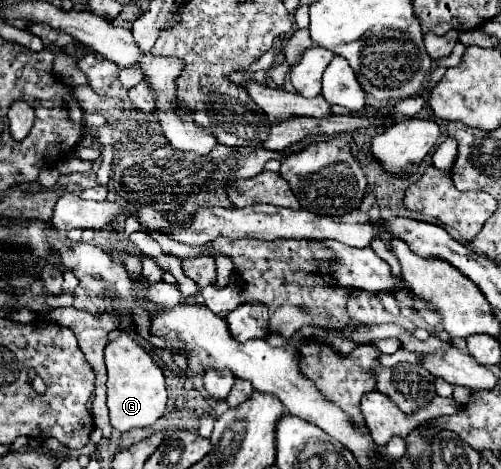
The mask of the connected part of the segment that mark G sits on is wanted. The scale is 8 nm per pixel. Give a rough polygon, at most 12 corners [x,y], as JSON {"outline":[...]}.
{"outline":[[126,332],[106,344],[112,428],[152,426],[162,368]]}

